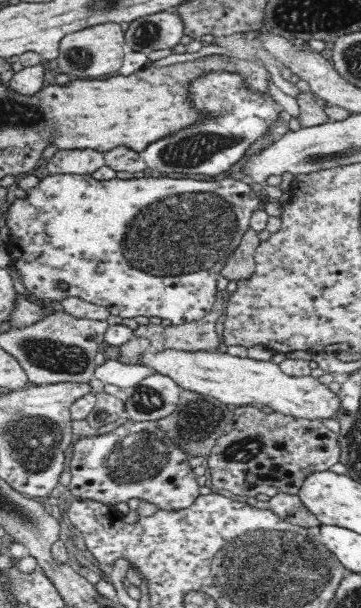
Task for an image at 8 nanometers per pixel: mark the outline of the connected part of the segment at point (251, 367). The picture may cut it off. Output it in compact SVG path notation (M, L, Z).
M177 349L152 350L139 356L137 363L151 368L155 374L170 377L181 389L202 396L211 396L234 408L239 406L267 406L283 415L305 419L336 418L340 412L339 396L312 376L291 377L271 360L262 361L247 357L228 355L223 350L189 351Z

